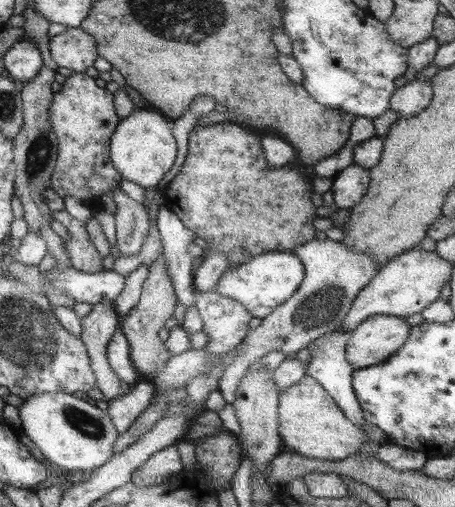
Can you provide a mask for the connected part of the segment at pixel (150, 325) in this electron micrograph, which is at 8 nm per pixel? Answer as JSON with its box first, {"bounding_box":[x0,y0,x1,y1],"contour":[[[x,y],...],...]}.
{"bounding_box":[120,246,178,379],"contour":[[[162,246],[156,261],[148,267],[148,277],[143,284],[139,303],[136,303],[135,307],[131,307],[131,311],[120,319],[120,331],[124,333],[128,340],[129,356],[131,356],[131,362],[133,362],[140,378],[155,379],[155,370],[161,368],[171,358],[171,354],[165,350],[164,342],[158,337],[158,334],[163,325],[167,323],[167,319],[174,314],[173,311],[177,307],[178,297],[175,288],[173,288],[168,269],[166,269],[168,262],[163,255],[163,251],[165,249]]]}

